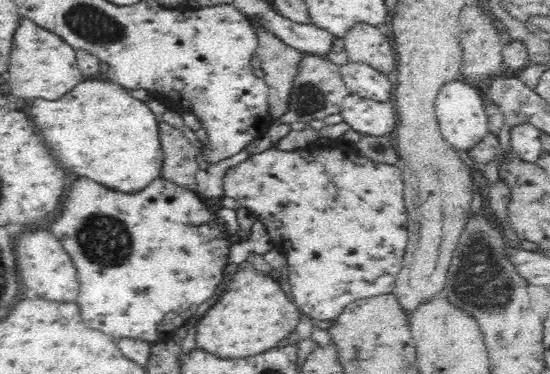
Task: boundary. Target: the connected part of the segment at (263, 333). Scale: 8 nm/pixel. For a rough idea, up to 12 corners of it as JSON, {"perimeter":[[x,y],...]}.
{"perimeter":[[240,264],[198,325],[196,345],[252,357],[294,333],[302,312]]}

